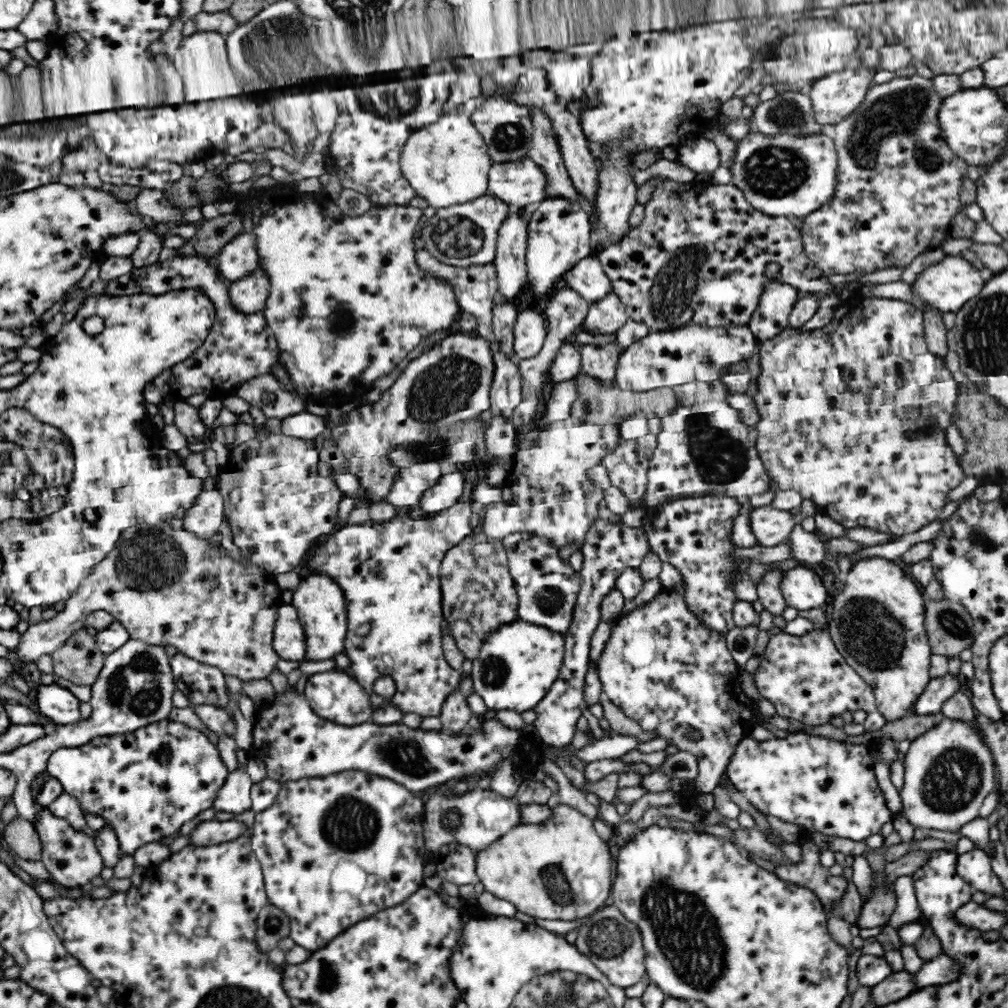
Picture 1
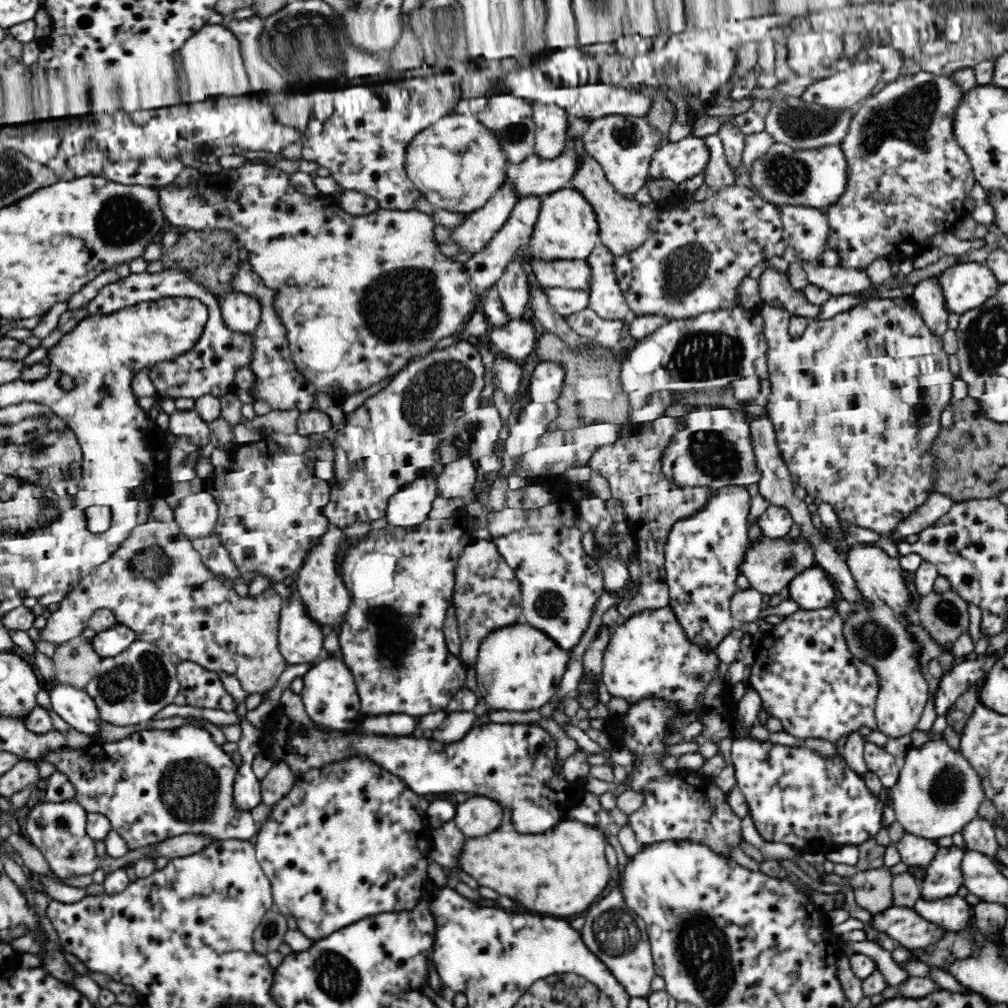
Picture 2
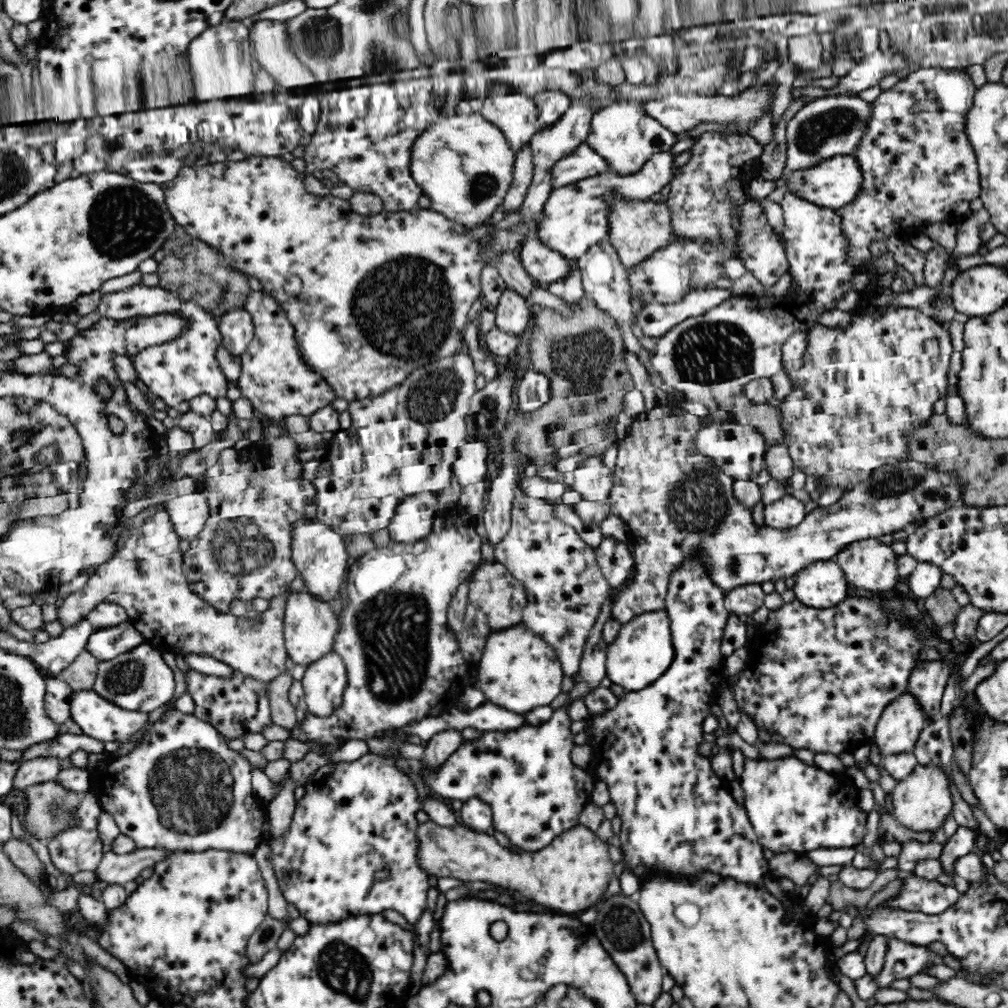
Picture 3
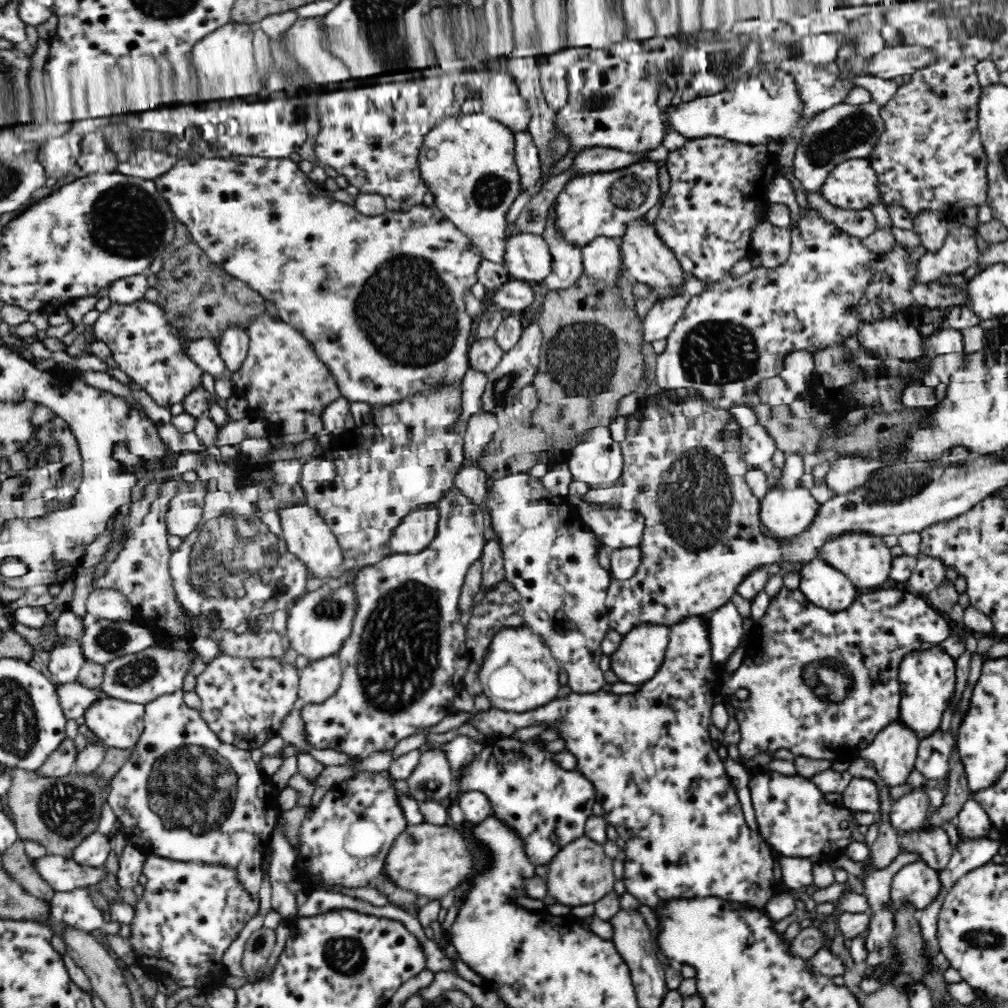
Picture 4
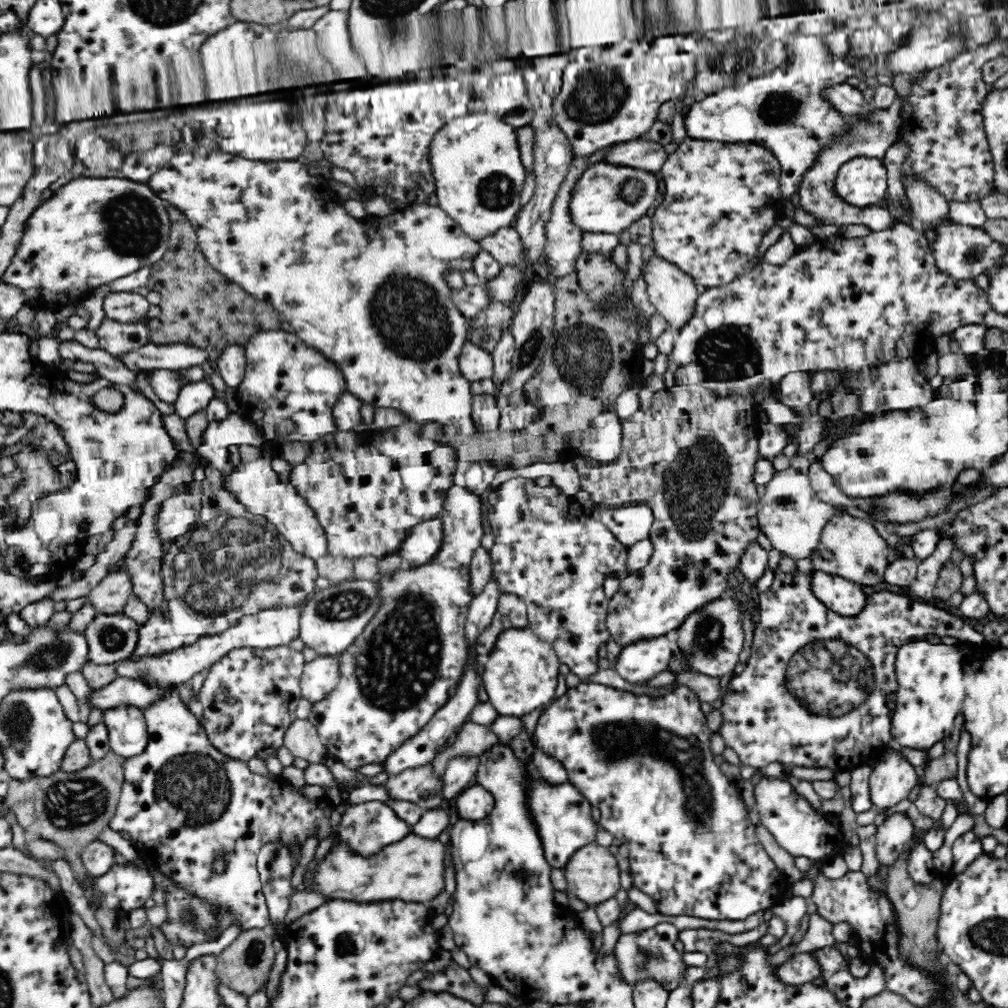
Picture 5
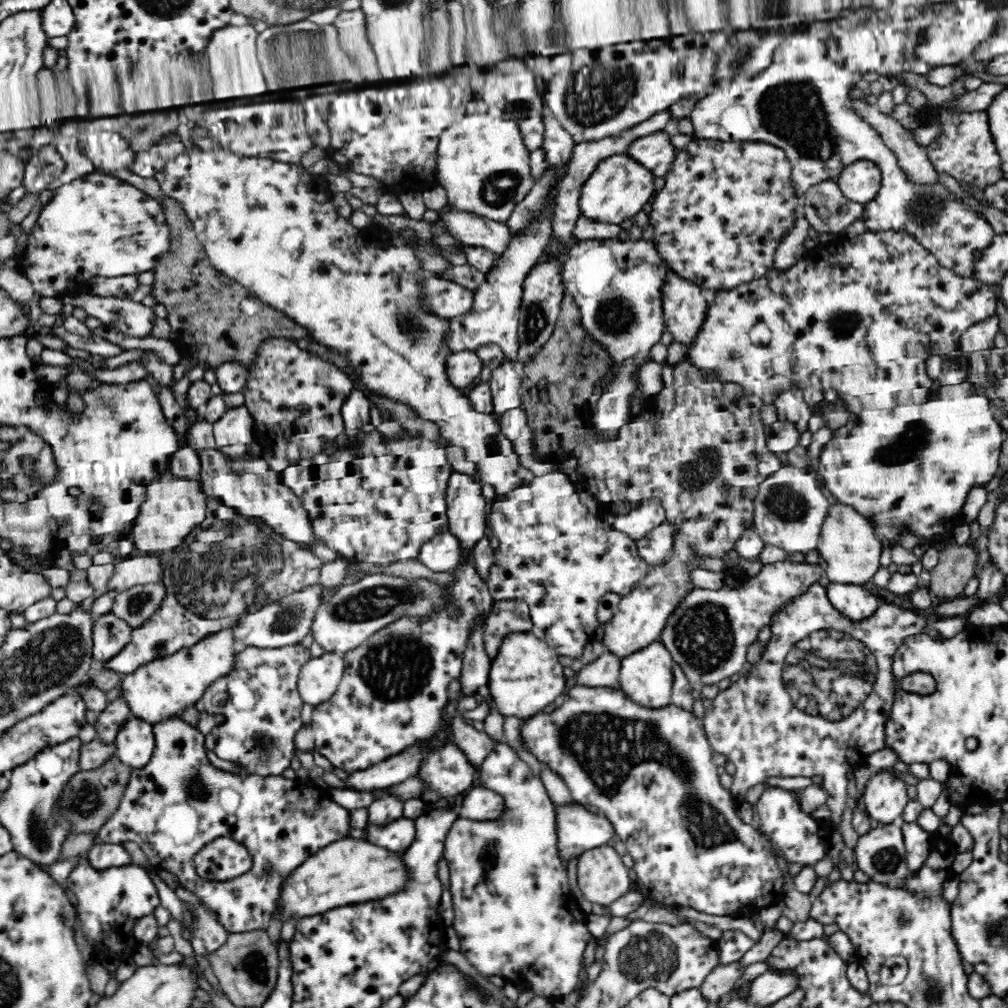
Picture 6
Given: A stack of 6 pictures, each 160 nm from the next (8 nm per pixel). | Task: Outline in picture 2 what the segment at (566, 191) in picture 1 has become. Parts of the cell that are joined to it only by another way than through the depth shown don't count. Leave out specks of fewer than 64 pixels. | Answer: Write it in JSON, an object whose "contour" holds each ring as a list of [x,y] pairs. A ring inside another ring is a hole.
{"contour":[[[531,102],[535,123],[534,151],[541,159],[562,157],[569,147],[567,139],[567,115],[558,106]]]}

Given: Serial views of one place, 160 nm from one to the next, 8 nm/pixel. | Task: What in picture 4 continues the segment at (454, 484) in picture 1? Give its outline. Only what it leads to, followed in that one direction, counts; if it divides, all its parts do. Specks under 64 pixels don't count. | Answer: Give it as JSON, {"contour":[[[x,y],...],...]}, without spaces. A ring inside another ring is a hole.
{"contour":[[[478,411],[466,420],[463,446],[464,460],[472,467],[479,467],[479,460],[486,454],[487,444],[498,430],[496,417],[492,413]]]}

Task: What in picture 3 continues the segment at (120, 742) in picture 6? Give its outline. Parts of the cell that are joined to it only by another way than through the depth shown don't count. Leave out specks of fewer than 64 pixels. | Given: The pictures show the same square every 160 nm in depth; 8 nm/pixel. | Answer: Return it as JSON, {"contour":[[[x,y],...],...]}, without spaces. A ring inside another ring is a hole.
{"contour":[[[88,689],[73,691],[70,718],[86,736],[102,742],[124,742],[148,722],[148,713],[124,710]]]}

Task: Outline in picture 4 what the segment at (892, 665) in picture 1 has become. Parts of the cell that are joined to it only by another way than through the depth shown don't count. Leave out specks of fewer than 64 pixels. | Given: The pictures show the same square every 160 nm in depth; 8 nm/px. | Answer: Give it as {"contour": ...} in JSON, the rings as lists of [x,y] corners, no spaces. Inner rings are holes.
{"contour":[[[844,533],[822,548],[821,559],[840,570],[856,587],[879,589],[890,578],[894,558],[882,537],[868,533]],[[898,716],[898,720],[888,722],[876,734],[870,746],[858,752],[858,757],[873,762],[873,766],[886,786],[898,786],[898,784],[905,784],[906,776],[910,774],[910,770],[915,766],[920,741],[919,736],[907,724],[904,724]]]}

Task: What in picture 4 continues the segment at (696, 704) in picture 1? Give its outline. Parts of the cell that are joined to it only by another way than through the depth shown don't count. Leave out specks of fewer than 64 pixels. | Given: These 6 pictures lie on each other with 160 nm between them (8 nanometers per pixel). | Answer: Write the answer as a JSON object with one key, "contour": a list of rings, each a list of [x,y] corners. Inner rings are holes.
{"contour":[[[643,623],[623,634],[620,646],[609,655],[610,670],[622,683],[640,686],[649,682],[664,662],[669,642],[670,628],[664,625]]]}

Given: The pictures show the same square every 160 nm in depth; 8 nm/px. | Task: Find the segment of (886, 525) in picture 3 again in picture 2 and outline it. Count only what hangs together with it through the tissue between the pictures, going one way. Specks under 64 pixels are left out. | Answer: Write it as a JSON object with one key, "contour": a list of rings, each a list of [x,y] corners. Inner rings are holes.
{"contour":[[[661,416],[642,426],[632,428],[628,438],[620,437],[611,445],[598,449],[589,460],[590,468],[600,472],[608,480],[611,496],[620,500],[629,524],[629,534],[635,540],[637,559],[641,569],[640,592],[633,600],[622,601],[618,606],[620,616],[632,617],[635,613],[647,609],[658,609],[669,605],[670,592],[665,578],[664,542],[672,524],[684,516],[698,512],[714,495],[710,487],[686,487],[679,489],[674,483],[664,479],[660,471],[660,458],[668,446],[670,437],[682,428],[678,419]],[[761,536],[758,543],[746,551],[746,560],[740,566],[740,573],[748,578],[753,590],[773,597],[780,595],[800,572],[815,565],[812,548],[808,543],[804,543],[802,536],[795,543],[789,541],[788,536],[784,539],[768,539]]]}

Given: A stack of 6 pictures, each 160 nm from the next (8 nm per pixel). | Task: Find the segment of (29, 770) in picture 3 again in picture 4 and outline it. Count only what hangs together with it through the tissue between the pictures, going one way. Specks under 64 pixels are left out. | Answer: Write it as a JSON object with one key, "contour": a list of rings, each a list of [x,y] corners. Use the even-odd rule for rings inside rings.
{"contour":[[[64,739],[52,754],[46,756],[40,768],[36,768],[36,774],[40,777],[63,777],[72,773],[77,754],[74,742]]]}

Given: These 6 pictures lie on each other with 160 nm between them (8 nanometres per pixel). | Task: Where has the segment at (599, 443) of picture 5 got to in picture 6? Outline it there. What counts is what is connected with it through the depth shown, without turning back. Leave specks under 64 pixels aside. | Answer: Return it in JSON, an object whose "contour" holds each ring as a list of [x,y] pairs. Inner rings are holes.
{"contour":[[[620,239],[614,240],[605,240],[605,241],[593,241],[593,240],[585,240],[574,242],[572,247],[569,250],[568,260],[566,260],[563,265],[563,270],[561,272],[561,277],[563,278],[563,283],[565,284],[565,290],[573,296],[573,299],[576,301],[578,305],[579,311],[581,312],[581,322],[584,325],[584,328],[587,330],[587,333],[593,338],[594,341],[601,342],[601,346],[606,347],[606,351],[612,357],[613,366],[610,372],[615,374],[614,381],[606,388],[605,392],[597,392],[592,405],[593,412],[589,415],[589,421],[591,425],[591,430],[594,431],[594,435],[596,435],[596,439],[598,441],[613,441],[617,434],[619,433],[620,427],[624,426],[633,416],[630,412],[630,396],[634,394],[634,392],[638,392],[639,390],[639,382],[638,382],[638,368],[649,360],[648,353],[649,350],[656,344],[660,342],[660,336],[662,336],[662,332],[664,332],[665,324],[664,317],[662,312],[662,293],[660,293],[660,288],[662,288],[662,284],[664,284],[664,278],[666,278],[666,274],[672,272],[668,266],[662,262],[660,259],[660,255],[658,255],[658,251],[656,251],[656,245],[654,241],[646,241],[644,239],[639,239],[638,241],[632,241],[628,239],[627,241],[620,241]]]}

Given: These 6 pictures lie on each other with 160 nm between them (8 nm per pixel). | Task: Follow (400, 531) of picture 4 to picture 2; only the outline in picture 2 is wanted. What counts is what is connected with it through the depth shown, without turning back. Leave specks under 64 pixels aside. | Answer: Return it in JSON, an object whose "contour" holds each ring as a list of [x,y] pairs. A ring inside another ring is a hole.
{"contour":[[[429,468],[420,474],[420,478],[408,482],[389,498],[385,514],[389,524],[412,528],[427,519],[438,488],[436,475],[427,474],[428,471]]]}

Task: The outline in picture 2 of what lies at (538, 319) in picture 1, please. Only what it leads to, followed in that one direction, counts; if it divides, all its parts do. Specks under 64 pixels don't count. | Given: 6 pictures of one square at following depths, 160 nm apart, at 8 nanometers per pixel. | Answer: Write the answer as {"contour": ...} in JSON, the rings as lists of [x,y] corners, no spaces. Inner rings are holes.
{"contour":[[[531,317],[511,319],[505,327],[490,328],[490,344],[512,360],[525,360],[537,348],[537,338]]]}

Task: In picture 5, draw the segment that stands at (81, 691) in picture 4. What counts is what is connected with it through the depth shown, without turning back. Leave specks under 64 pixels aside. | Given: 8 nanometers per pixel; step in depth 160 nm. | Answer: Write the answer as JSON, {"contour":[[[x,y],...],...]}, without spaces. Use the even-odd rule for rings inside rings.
{"contour":[[[117,676],[113,682],[106,684],[103,688],[93,689],[89,698],[82,703],[91,710],[103,711],[112,706],[122,706],[122,704],[131,704],[144,709],[160,698],[164,692],[164,688],[149,688],[140,682]]]}

